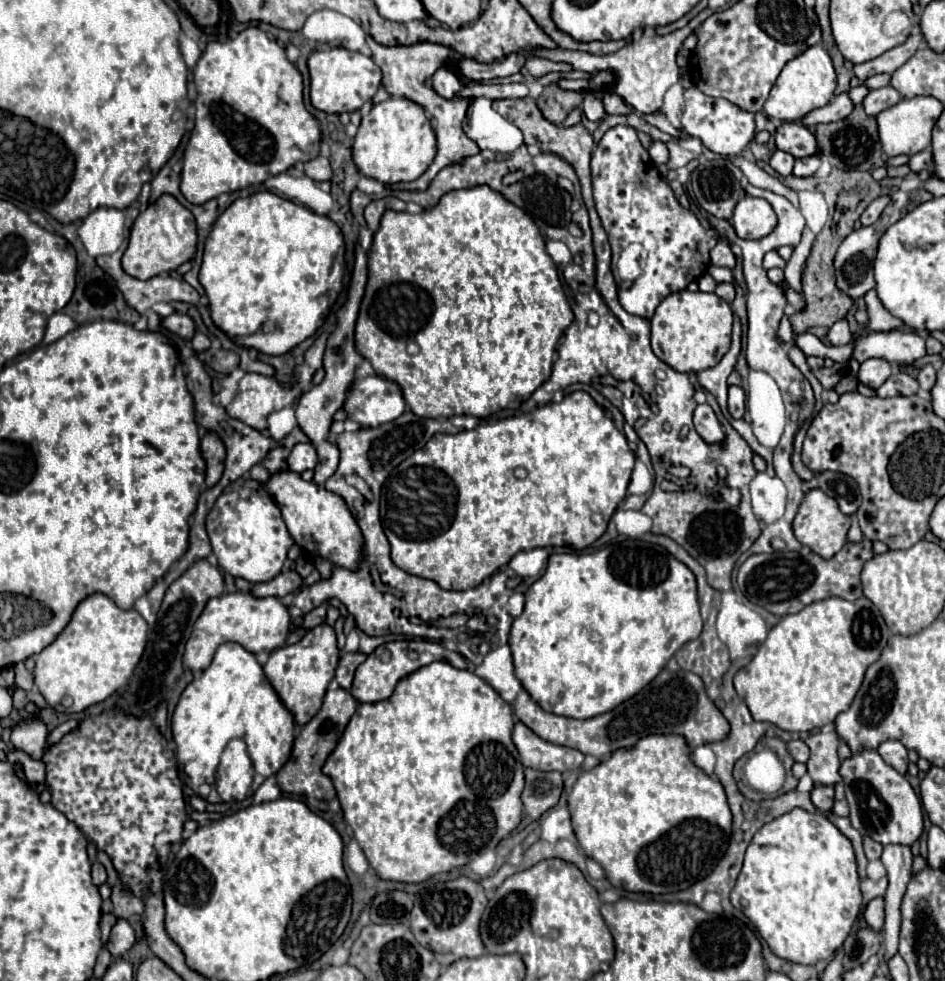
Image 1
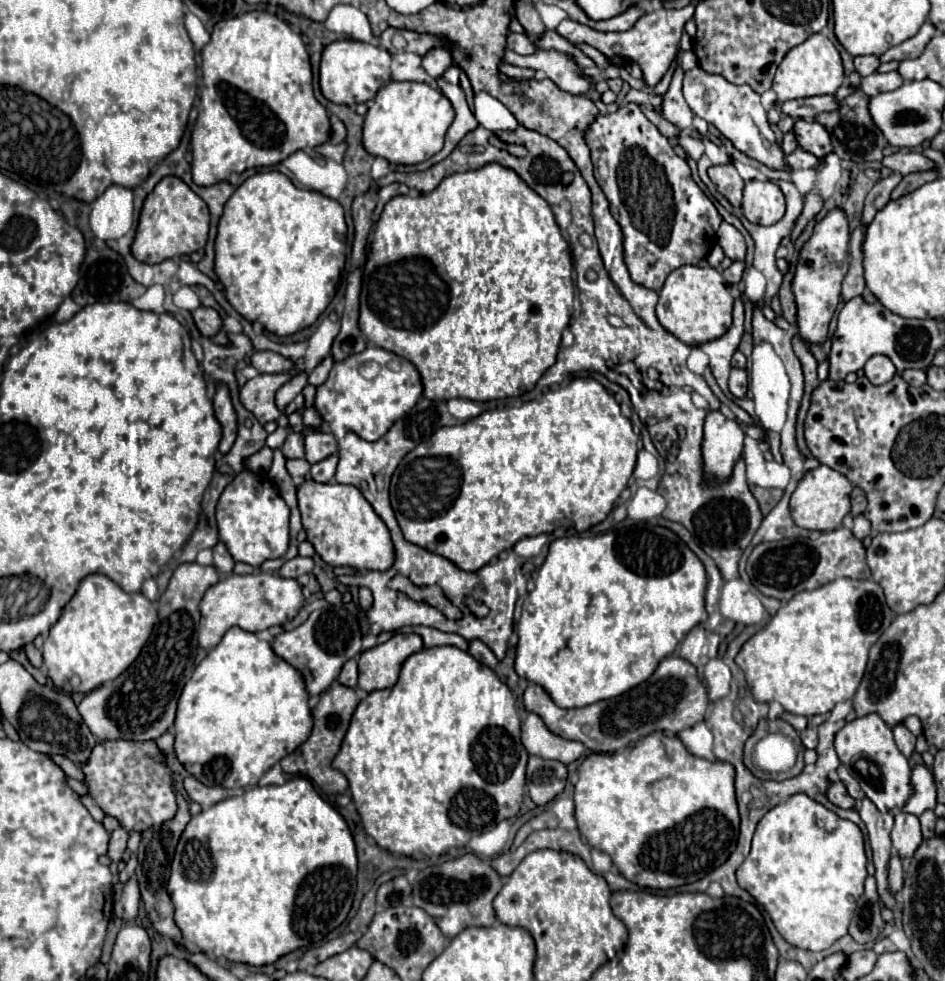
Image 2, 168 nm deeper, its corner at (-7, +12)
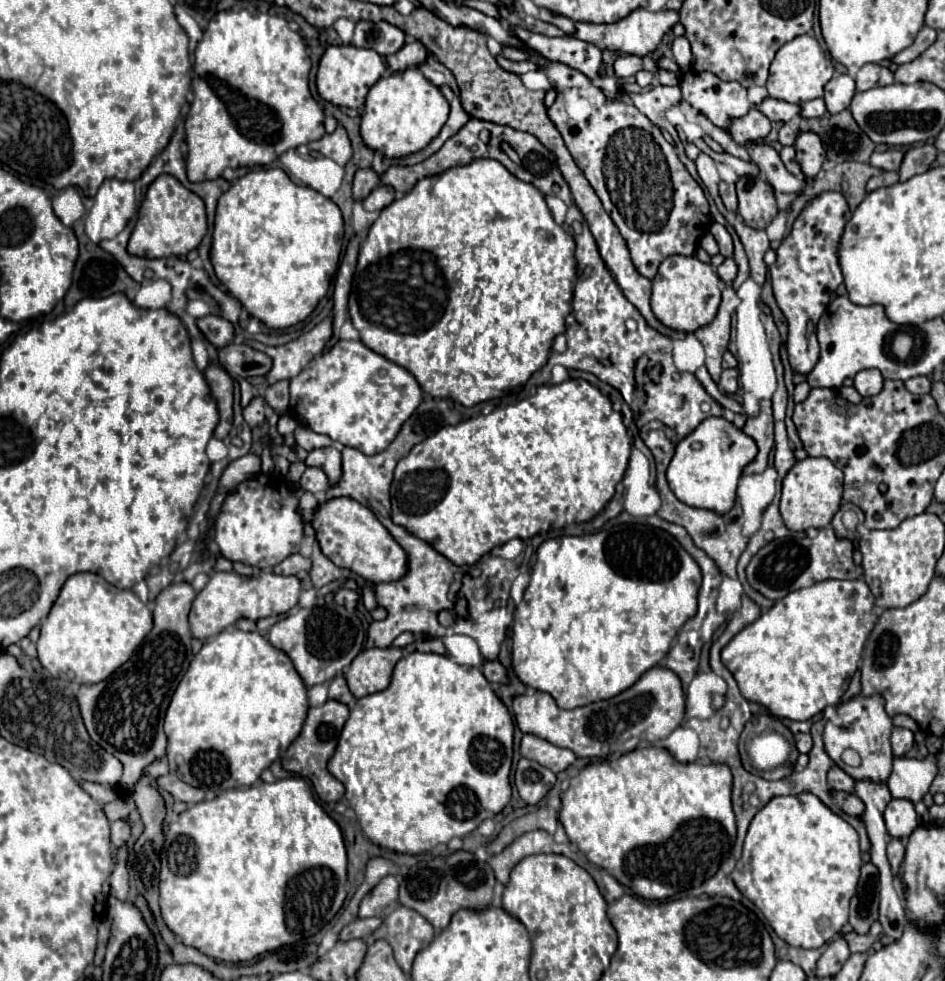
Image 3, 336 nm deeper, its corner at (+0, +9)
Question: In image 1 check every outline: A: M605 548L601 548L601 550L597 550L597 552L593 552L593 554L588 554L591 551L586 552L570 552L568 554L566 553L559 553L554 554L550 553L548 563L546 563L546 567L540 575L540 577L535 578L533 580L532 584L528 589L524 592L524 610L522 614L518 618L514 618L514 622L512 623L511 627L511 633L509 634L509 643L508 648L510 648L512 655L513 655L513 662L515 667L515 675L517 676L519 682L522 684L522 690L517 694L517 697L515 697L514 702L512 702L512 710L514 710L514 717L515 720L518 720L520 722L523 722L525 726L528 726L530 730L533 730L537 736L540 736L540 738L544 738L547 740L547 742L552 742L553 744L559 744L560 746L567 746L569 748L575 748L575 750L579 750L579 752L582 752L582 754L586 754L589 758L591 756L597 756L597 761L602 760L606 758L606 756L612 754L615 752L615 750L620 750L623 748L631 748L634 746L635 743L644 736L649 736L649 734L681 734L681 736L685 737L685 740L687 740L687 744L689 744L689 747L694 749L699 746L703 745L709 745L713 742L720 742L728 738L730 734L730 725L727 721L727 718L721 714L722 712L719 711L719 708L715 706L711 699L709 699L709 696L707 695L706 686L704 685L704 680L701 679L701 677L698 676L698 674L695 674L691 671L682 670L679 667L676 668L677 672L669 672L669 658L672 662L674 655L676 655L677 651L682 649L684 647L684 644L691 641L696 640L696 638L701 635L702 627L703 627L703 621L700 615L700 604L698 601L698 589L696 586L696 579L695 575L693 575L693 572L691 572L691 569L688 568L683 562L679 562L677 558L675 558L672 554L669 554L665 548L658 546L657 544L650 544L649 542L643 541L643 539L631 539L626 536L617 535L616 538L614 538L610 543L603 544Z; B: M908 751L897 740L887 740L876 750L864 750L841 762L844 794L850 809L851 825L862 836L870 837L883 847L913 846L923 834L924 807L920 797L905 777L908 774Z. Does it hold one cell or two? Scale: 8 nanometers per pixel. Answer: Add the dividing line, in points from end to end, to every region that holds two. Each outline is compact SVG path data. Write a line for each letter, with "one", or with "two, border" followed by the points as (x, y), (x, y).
A: two, border (668, 666), (638, 692), (610, 710), (583, 719), (561, 715), (544, 709), (522, 689)
B: two, border (876, 750), (885, 762), (904, 775)

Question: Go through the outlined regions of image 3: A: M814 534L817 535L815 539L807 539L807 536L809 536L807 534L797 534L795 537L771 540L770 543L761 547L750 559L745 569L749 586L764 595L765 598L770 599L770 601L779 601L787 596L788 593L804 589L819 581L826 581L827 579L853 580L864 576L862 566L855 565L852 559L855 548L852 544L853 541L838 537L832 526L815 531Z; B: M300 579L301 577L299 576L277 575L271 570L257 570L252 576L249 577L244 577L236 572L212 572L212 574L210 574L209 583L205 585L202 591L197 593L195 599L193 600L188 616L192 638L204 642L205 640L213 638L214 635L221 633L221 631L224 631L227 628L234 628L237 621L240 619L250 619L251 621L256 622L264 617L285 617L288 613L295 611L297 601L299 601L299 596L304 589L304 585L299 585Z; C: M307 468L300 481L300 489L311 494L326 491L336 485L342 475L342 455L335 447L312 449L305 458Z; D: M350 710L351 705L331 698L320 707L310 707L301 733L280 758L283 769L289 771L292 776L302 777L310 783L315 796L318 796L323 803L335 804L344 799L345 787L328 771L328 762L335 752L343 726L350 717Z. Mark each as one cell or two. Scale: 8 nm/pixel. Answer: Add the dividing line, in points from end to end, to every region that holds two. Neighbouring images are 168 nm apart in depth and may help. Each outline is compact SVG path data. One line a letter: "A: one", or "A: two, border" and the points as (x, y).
A: one
B: one
C: two, border (307, 466), (318, 466), (329, 479), (330, 485)
D: one

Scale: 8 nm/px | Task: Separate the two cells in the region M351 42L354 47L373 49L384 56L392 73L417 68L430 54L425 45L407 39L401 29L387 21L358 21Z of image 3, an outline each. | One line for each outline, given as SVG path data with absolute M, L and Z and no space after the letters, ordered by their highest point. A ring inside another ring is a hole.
M358 21L351 42L354 47L373 49L386 57L397 53L407 42L407 36L387 21Z
M407 39L405 45L397 53L385 57L389 72L397 73L405 69L417 68L425 63L428 55L427 48L421 42Z

